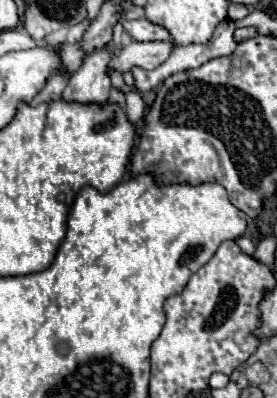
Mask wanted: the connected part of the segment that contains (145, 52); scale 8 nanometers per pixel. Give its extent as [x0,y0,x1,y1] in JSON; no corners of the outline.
[109,40,173,72]

